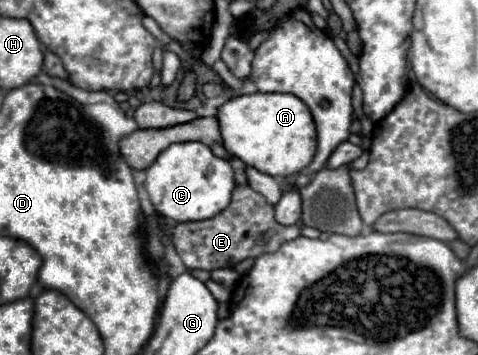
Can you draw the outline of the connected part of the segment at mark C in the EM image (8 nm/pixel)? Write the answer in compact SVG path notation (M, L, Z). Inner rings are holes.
M201 142L171 144L157 156L157 160L145 172L145 190L149 192L151 204L161 216L175 224L213 218L229 206L231 192L235 188L231 164L215 156Z

